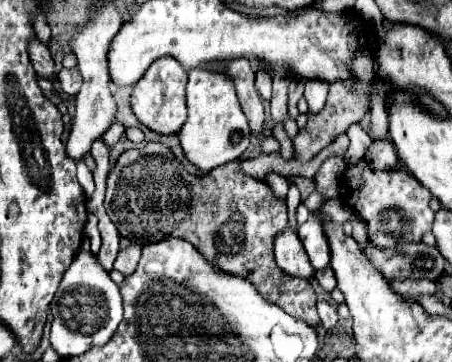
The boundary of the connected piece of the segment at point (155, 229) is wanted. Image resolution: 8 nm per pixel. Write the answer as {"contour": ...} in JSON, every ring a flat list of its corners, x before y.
{"contour":[[151,142,145,148,127,150,119,156,115,168,107,176,107,196,105,196,105,210,111,222,117,226,119,236,135,242,139,246,161,242,165,238,183,238,191,242,205,258,213,264,215,270,241,276,249,280,263,298,281,306,287,314,305,320,311,326,319,324,317,316,317,298,307,280,293,280,293,276,285,274,277,268,273,260,273,236,287,226,287,206,285,198,277,198,267,182,261,182,253,176,241,174,239,160,217,168,215,172,203,176,191,176,181,162,175,160,171,150,163,144]]}

